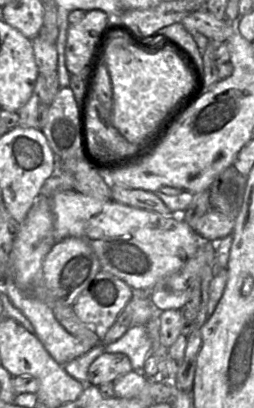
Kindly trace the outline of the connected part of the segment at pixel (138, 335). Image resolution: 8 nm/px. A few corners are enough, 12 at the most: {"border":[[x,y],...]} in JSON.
{"border":[[146,325],[131,326],[107,353],[126,355],[142,372],[152,350]]}

